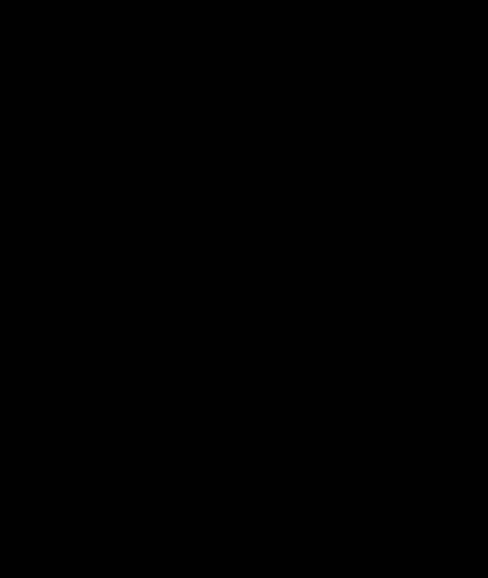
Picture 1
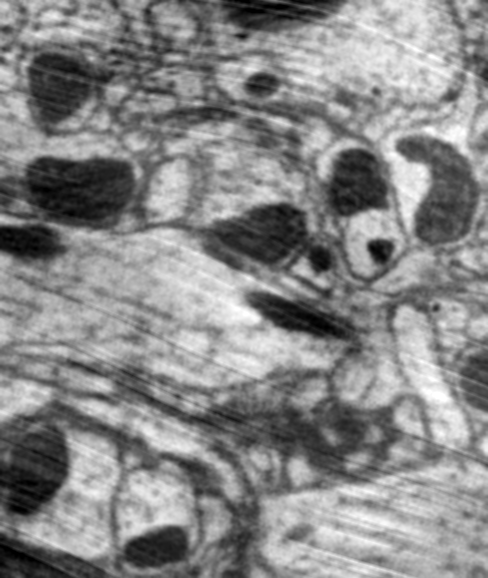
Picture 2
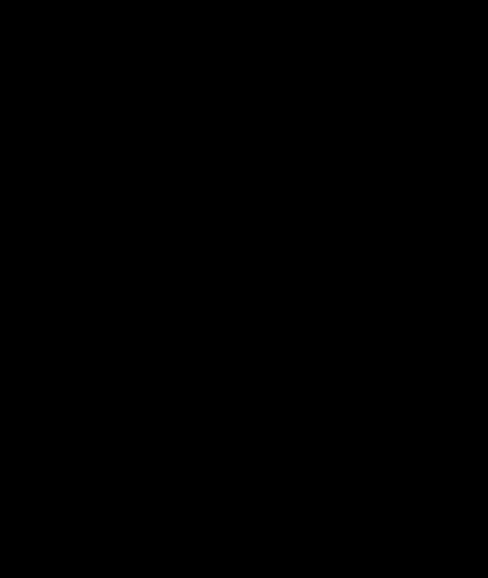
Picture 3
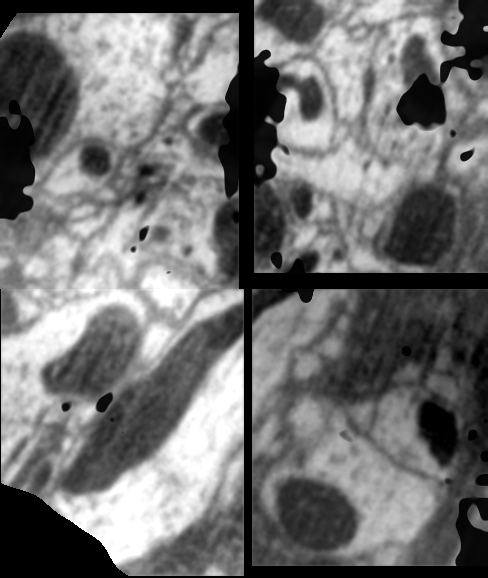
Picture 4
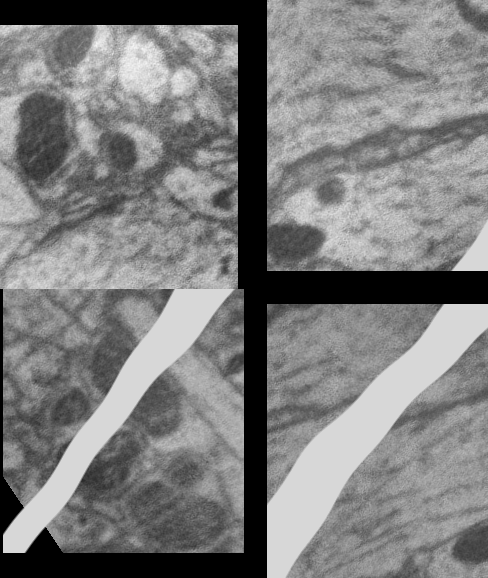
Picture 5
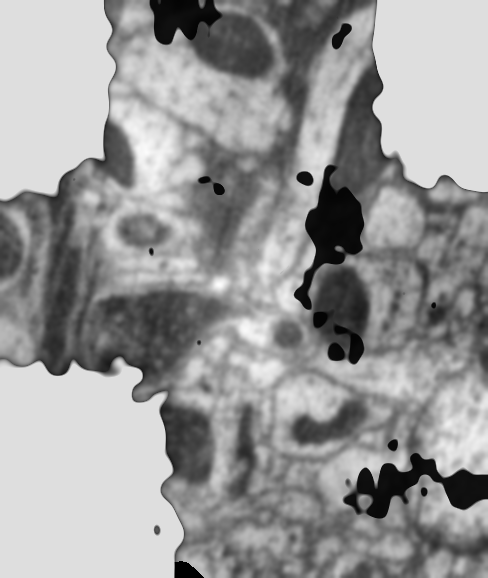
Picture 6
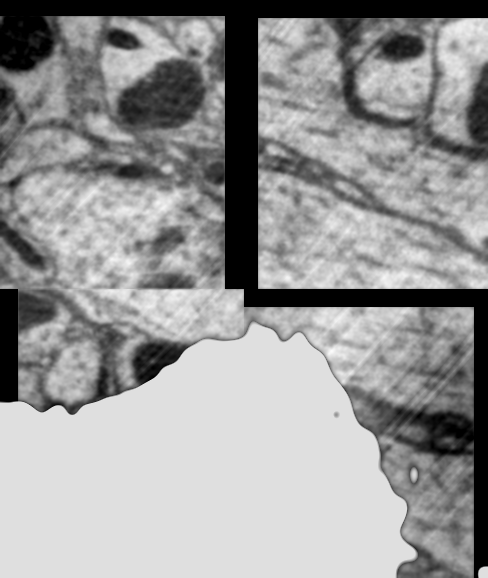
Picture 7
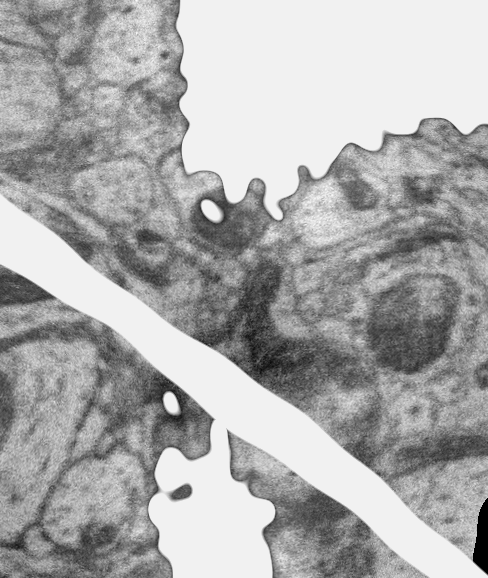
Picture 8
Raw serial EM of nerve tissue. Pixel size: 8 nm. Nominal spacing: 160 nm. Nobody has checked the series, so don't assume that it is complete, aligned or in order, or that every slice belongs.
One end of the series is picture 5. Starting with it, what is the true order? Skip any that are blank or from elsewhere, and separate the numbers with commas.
5, 7, 2, 4, 6, 8

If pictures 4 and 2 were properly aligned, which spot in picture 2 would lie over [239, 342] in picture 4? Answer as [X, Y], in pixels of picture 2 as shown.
[146, 285]

